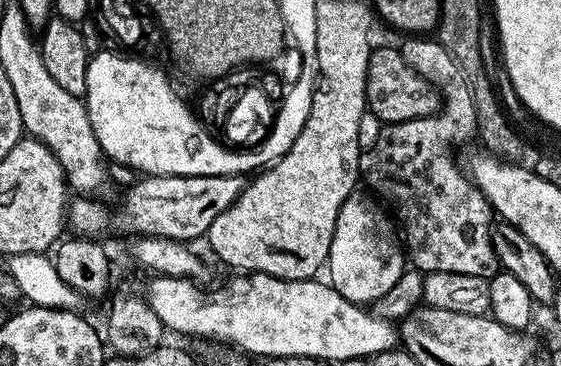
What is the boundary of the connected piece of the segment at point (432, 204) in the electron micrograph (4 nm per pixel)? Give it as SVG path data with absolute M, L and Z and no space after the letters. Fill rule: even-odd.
M408 37L405 40L405 43L399 44L399 49L402 57L406 57L406 65L410 65L410 69L414 69L436 86L442 106L436 114L421 119L383 124L373 147L361 154L360 175L363 182L364 179L368 182L367 190L377 200L383 201L394 216L402 236L403 250L415 270L421 273L470 273L470 277L489 280L498 270L496 254L492 248L494 212L487 197L478 190L462 170L461 164L459 167L452 156L452 150L459 143L468 143L471 139L473 142L477 138L474 100L470 98L466 77L462 77L462 69L458 69L454 57L450 57L450 53L446 53L446 49L435 38Z

